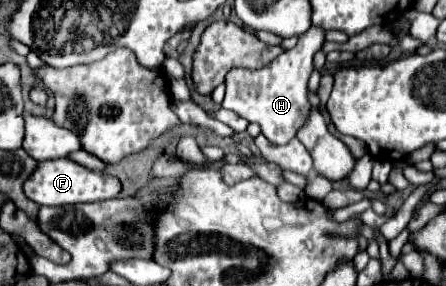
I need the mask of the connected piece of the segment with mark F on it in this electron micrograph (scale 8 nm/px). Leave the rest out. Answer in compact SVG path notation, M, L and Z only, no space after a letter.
M55 159L39 163L39 171L25 183L25 195L39 205L77 205L77 203L99 203L115 199L121 193L121 181L117 177L95 173L71 159Z

